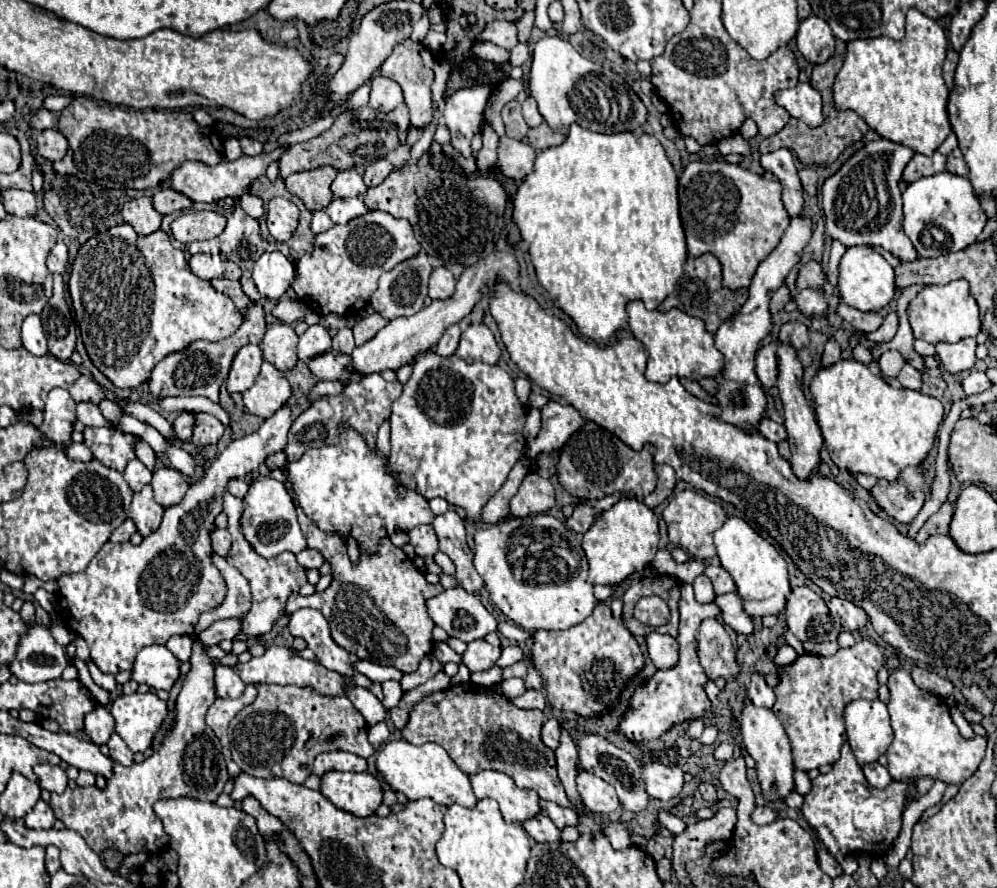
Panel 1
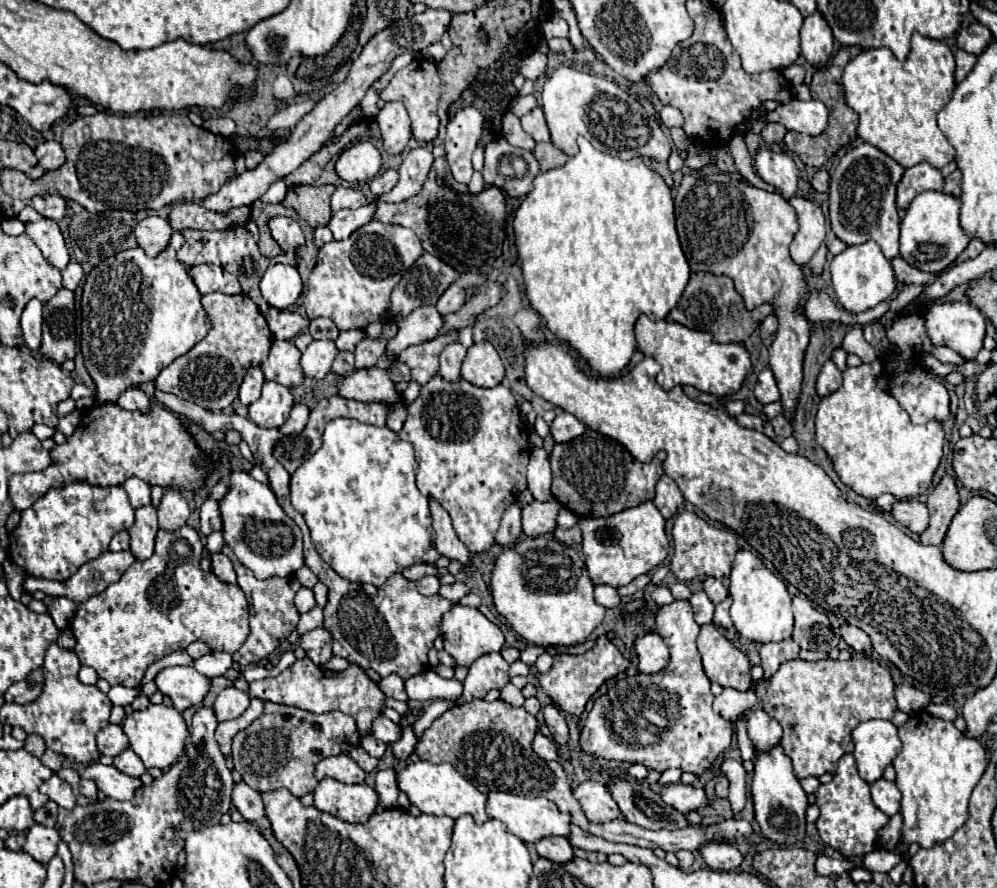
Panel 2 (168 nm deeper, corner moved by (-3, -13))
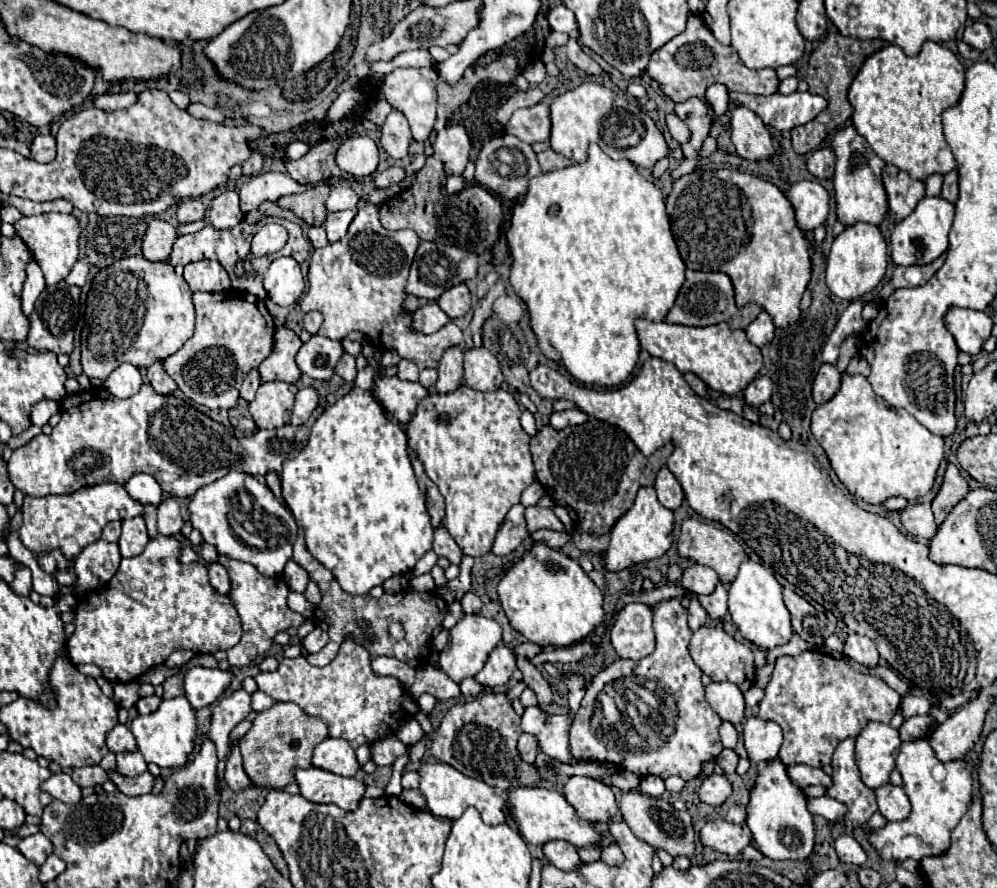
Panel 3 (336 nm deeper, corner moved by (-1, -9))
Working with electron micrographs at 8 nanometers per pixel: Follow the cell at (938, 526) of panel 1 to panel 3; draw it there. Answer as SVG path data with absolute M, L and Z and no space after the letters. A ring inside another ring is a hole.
M947 465L945 477L943 477L943 485L937 493L937 497L931 503L933 515L935 515L935 523L941 525L945 521L945 517L949 515L949 511L969 493L969 487L965 483L965 479L959 475L959 469L955 465Z

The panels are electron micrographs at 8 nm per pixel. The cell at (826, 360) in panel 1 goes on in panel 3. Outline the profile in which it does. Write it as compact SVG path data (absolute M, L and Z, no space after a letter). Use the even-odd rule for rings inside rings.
M821 365L819 373L815 375L815 383L813 383L813 399L815 403L825 403L829 401L837 389L839 389L839 383L841 383L841 373L837 371L835 365Z

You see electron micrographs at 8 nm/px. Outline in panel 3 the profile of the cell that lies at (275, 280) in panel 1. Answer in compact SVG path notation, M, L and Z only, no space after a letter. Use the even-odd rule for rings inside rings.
M279 257L269 265L263 275L263 285L269 299L277 305L293 305L305 291L299 263L289 257Z

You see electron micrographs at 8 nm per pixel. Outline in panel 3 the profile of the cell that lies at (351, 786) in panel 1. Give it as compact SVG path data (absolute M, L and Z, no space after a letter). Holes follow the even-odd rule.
M317 767L297 769L295 781L307 801L333 803L343 811L355 811L365 793L363 781L357 781L353 777L341 777Z

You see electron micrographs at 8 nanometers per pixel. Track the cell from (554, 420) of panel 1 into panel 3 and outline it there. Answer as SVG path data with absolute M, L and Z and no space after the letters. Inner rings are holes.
M567 409L567 411L559 411L559 413L553 413L551 415L551 427L561 431L569 425L581 425L587 421L587 415L579 409Z

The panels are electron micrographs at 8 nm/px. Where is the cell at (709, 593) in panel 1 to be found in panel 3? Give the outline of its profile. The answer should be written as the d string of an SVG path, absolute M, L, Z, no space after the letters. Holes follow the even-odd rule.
M691 599L690 605L687 608L688 625L692 631L696 631L699 627L707 623L707 613L701 607L701 603L697 599Z

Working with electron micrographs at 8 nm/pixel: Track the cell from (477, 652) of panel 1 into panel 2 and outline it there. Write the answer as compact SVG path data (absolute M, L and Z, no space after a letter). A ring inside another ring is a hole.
M487 653L479 657L465 679L465 689L457 701L457 705L481 699L489 689L503 689L509 683L509 663L501 657L501 653Z

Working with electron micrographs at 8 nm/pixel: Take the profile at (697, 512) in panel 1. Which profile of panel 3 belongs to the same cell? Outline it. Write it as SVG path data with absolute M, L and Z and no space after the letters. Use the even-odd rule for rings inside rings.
M689 517L681 523L681 531L677 537L677 553L683 561L691 561L691 563L699 563L699 565L707 565L707 567L715 569L723 585L731 583L737 577L741 561L747 559L743 547L737 543L737 539L731 531L727 531L715 523L705 523L705 521L699 521L693 517Z

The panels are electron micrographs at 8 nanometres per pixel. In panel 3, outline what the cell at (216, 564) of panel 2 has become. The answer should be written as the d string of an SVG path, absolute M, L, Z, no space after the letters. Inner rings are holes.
M215 561L215 563L209 563L207 569L209 569L209 581L211 581L211 585L213 585L219 593L227 595L229 589L231 589L231 579L229 579L227 569L225 569L221 563L217 563L217 561Z

